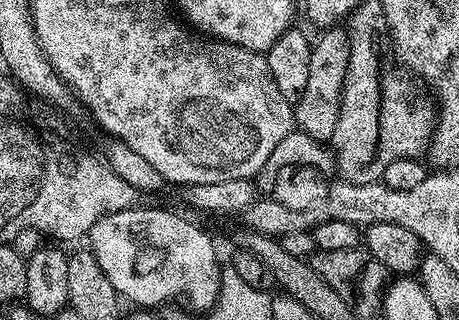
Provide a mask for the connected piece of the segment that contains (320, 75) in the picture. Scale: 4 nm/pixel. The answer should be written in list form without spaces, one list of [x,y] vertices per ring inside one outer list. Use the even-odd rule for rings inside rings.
[[[343,26],[329,27],[319,40],[313,42],[310,53],[310,74],[306,81],[306,93],[302,93],[300,102],[294,107],[294,123],[310,138],[321,141],[331,140],[334,129],[338,129],[340,102],[344,96],[346,75],[350,65],[350,47],[352,45],[349,32]]]

